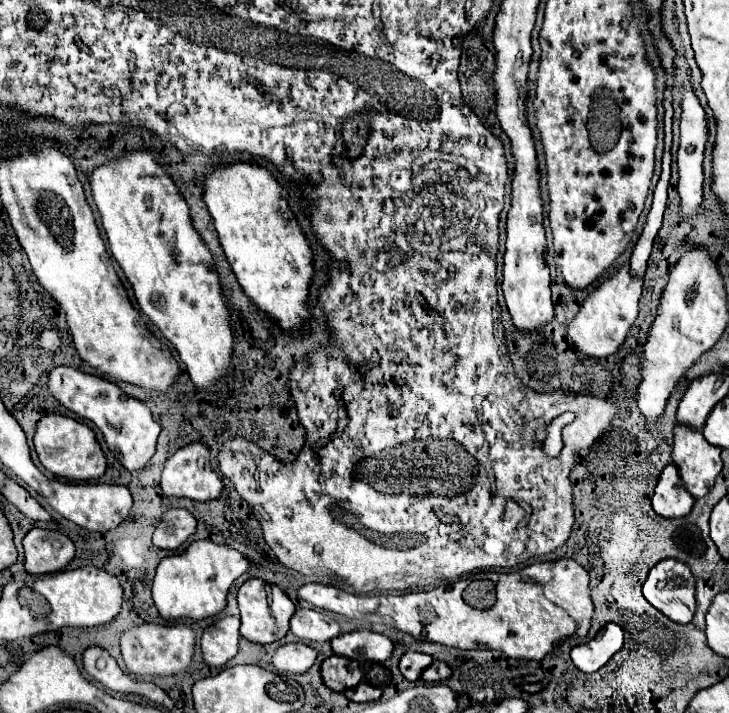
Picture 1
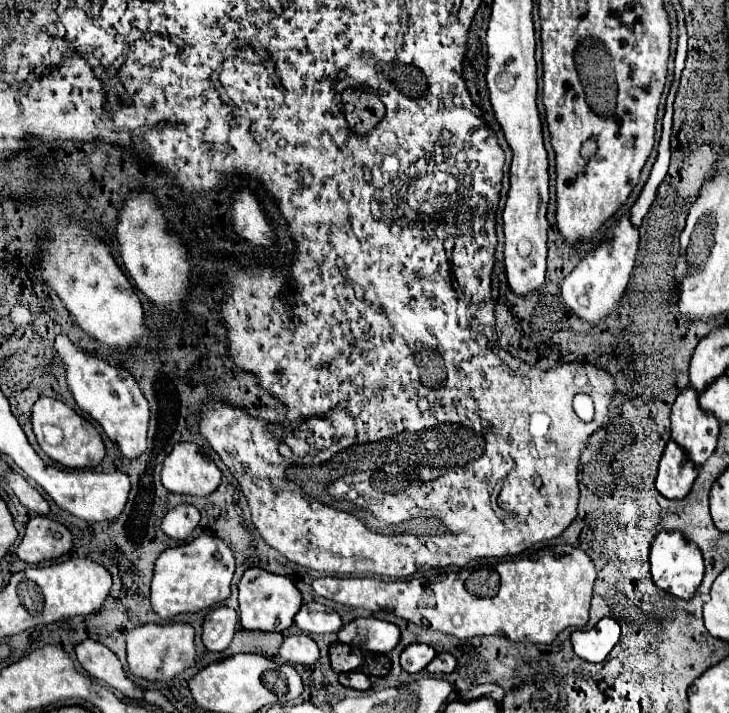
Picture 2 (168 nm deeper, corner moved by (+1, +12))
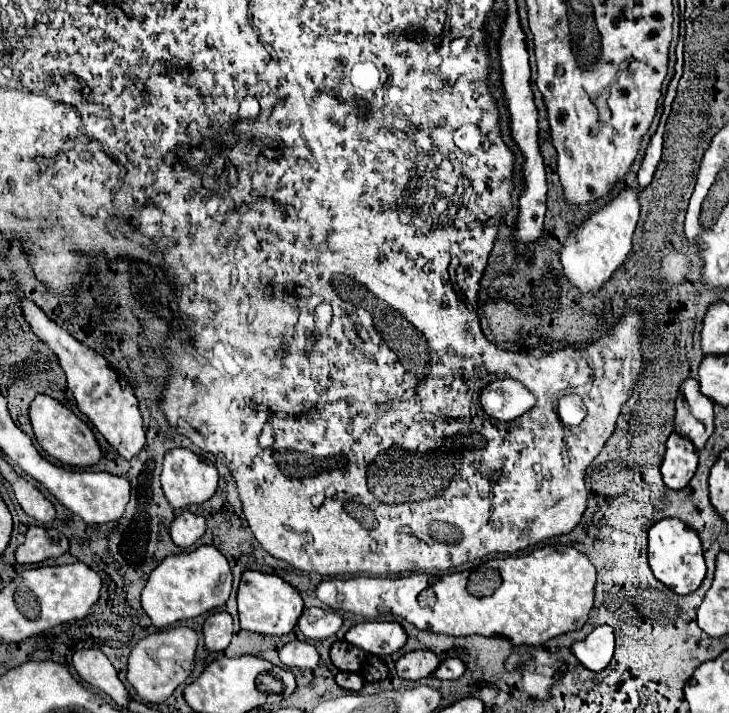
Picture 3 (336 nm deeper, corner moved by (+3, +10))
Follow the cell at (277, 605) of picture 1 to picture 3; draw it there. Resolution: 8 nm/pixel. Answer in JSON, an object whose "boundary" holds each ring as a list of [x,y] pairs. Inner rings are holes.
{"boundary":[[[253,570],[243,572],[241,584],[239,584],[237,602],[239,602],[241,628],[249,630],[249,632],[269,634],[269,636],[289,634],[295,628],[297,618],[303,612],[303,600],[301,600],[299,592],[291,584],[287,584],[279,576],[263,574],[263,572],[253,572]]]}

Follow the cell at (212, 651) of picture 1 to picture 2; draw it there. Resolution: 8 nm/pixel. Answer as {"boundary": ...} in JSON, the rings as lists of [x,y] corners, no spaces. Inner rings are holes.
{"boundary":[[[221,606],[211,610],[203,622],[203,644],[211,652],[223,652],[235,634],[237,614],[233,608]]]}

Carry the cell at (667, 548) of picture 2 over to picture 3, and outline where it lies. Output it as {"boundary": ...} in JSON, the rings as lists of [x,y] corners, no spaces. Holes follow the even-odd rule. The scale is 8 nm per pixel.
{"boundary":[[[677,518],[659,520],[649,530],[649,566],[653,570],[653,576],[663,582],[667,588],[671,588],[675,594],[691,594],[695,592],[703,578],[705,578],[705,560],[701,550],[701,540],[695,530],[691,530],[687,524],[683,524]]]}

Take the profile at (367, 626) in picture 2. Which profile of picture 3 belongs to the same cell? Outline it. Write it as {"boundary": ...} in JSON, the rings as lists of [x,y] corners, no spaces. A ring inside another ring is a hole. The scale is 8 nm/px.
{"boundary":[[[363,622],[347,630],[345,642],[369,654],[385,656],[399,650],[407,640],[405,630],[397,622]]]}

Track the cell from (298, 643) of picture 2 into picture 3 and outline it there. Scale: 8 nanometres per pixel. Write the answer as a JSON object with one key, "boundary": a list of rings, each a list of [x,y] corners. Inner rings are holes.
{"boundary":[[[293,640],[287,642],[281,650],[279,650],[279,660],[287,666],[287,668],[315,668],[319,662],[319,652],[315,650],[313,644],[305,642],[305,640]]]}

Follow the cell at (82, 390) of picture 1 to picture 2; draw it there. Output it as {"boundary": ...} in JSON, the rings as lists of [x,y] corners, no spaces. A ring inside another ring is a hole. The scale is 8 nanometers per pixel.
{"boundary":[[[81,350],[69,354],[67,360],[67,384],[73,392],[77,406],[97,420],[111,442],[119,446],[123,456],[135,458],[145,452],[147,446],[147,424],[149,424],[149,404],[125,368],[115,368],[105,360],[89,356]]]}

